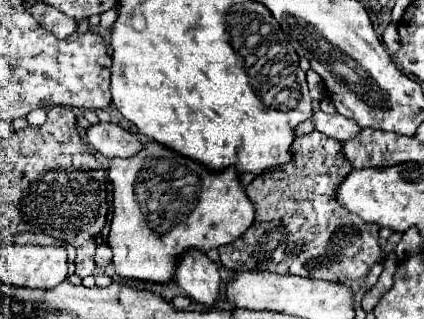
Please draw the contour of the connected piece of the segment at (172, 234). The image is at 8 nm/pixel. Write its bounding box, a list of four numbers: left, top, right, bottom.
[107,141,253,285]

